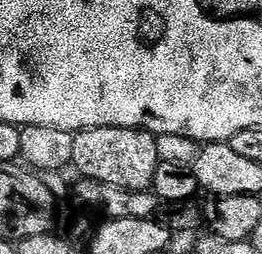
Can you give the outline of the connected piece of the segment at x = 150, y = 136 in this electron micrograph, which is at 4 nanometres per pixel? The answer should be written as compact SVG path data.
M97 127L82 129L75 134L71 165L79 168L78 176L100 181L113 187L131 190L150 190L155 184L155 172L159 166L156 134L145 129L125 127Z

